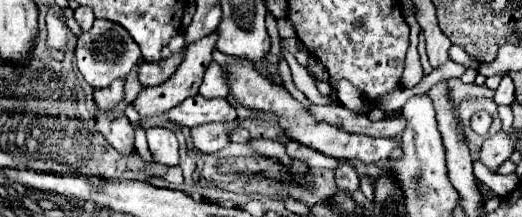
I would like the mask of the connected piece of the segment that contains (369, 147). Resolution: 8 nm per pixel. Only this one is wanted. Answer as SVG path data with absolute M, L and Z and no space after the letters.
M223 66L223 70L227 72L229 78L229 92L245 106L255 108L255 110L263 110L263 112L273 112L279 116L279 124L287 130L287 136L295 142L301 142L325 156L337 158L337 160L359 160L365 164L377 164L383 166L391 152L395 148L401 148L401 138L373 138L373 136L355 136L351 132L343 132L331 124L321 124L315 122L311 118L311 114L307 112L305 106L301 106L285 86L279 86L275 82L271 82L269 78L261 76L253 66Z

